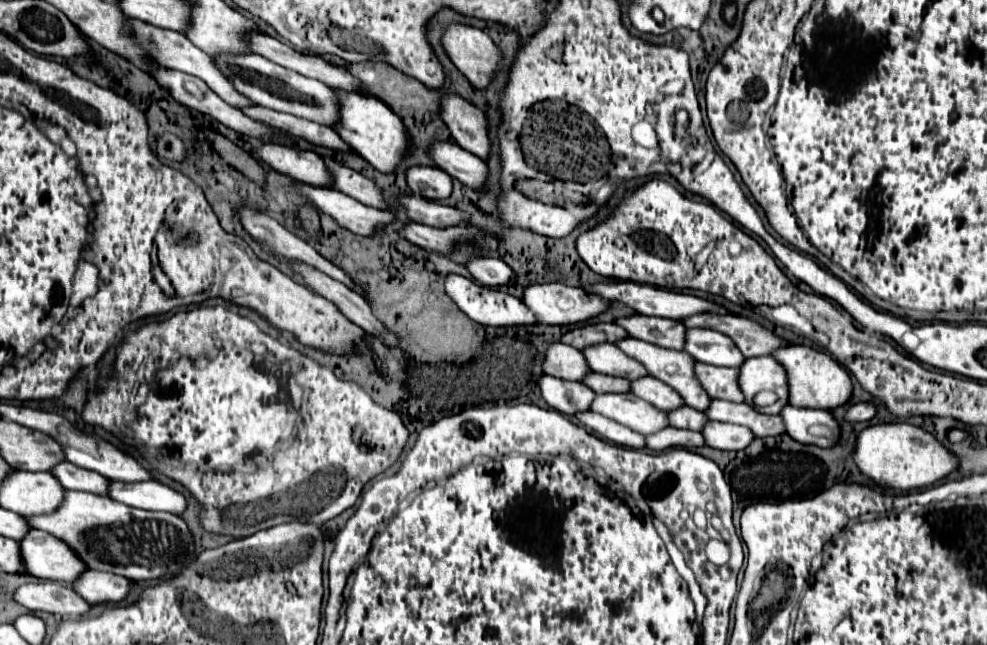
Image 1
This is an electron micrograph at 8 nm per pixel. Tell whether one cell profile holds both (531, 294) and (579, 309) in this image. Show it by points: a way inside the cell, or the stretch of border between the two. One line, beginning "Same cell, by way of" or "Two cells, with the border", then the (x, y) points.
Same cell, by way of (562, 314)

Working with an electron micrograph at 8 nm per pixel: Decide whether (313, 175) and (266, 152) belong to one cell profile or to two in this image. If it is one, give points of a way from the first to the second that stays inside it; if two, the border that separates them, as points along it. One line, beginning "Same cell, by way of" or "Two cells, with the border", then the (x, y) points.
Same cell, by way of (288, 165)

